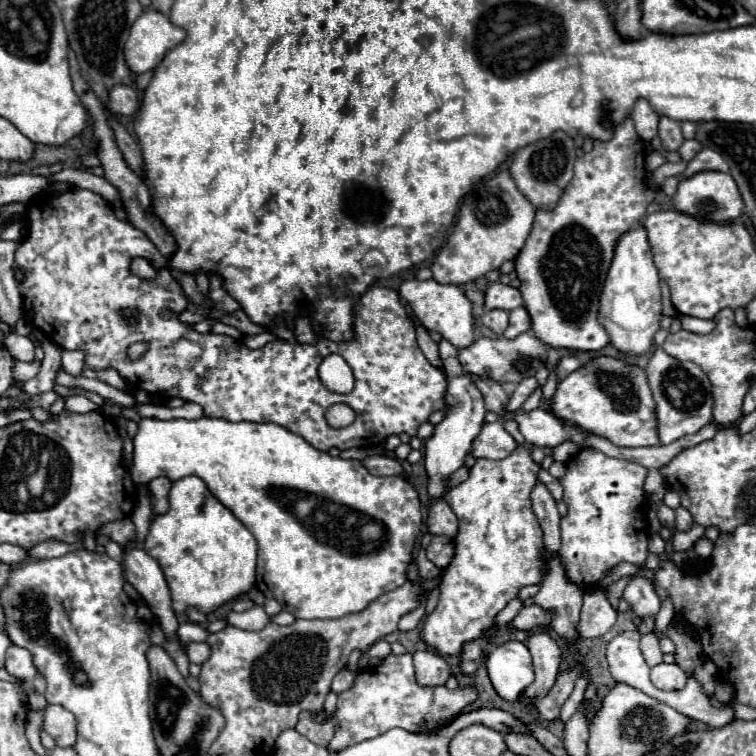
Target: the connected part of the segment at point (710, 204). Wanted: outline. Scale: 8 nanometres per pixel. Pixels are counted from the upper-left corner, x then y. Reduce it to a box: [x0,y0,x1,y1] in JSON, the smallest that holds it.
[672,171,744,223]

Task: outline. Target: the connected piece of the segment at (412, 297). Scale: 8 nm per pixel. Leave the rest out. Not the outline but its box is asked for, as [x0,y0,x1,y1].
[400,279,474,349]

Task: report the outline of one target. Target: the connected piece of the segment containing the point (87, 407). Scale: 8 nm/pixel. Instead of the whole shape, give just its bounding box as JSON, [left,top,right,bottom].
[66,395,100,415]

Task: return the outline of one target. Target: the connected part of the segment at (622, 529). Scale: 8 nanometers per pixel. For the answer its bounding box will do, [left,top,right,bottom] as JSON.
[560,449,648,589]

